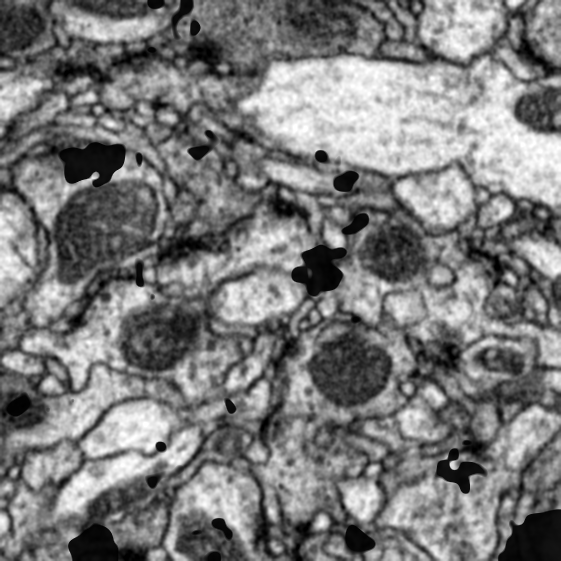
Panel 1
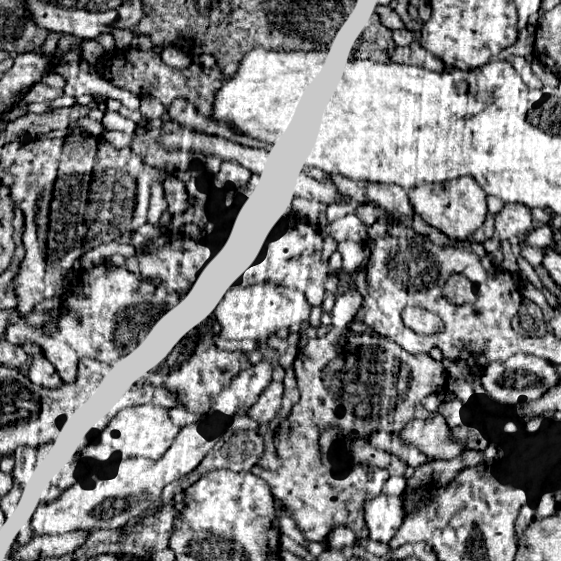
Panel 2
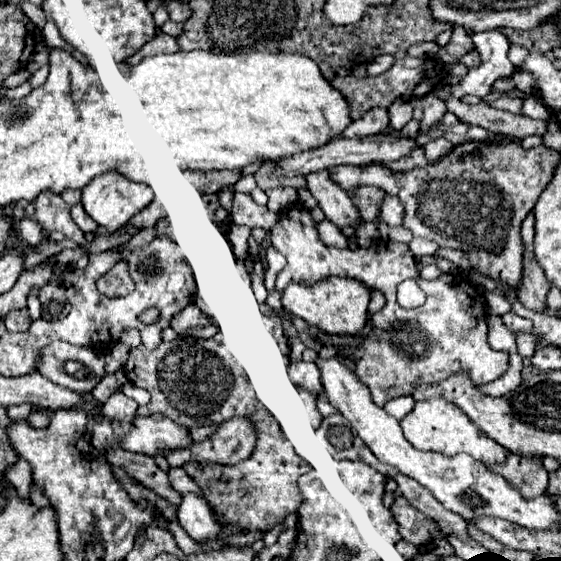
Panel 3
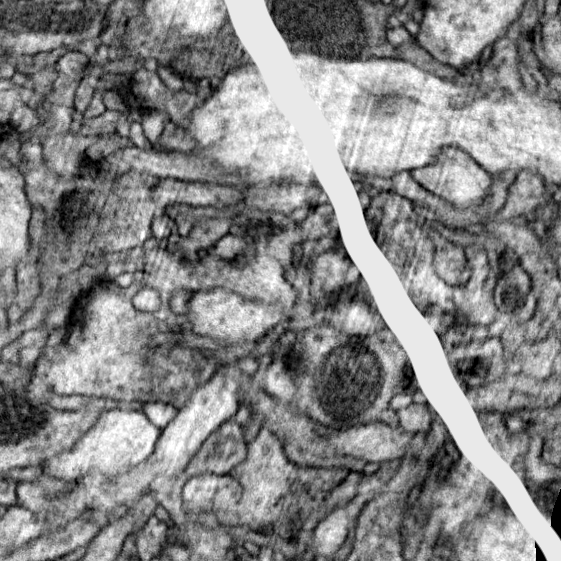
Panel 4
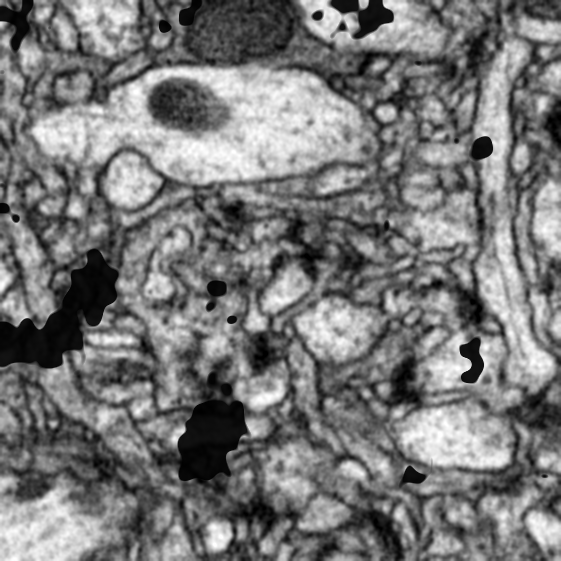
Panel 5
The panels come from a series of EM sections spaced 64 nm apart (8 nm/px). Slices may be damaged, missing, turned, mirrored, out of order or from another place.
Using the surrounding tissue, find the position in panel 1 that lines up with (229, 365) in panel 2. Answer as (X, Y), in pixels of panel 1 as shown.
(220, 359)

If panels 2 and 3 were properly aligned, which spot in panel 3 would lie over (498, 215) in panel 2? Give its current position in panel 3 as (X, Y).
(68, 211)

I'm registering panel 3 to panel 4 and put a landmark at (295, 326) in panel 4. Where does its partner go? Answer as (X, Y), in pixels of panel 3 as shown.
(281, 313)

